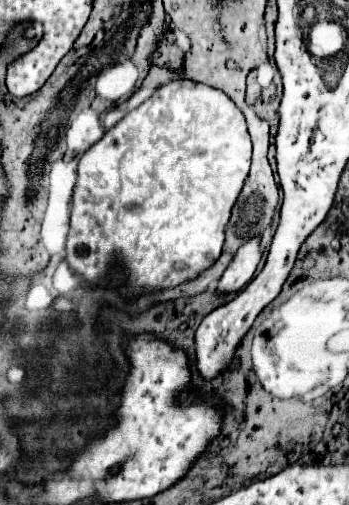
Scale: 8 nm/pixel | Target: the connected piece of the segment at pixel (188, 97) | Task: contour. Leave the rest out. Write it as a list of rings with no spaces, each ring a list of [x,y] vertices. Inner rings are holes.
[[[174,79],[170,83],[164,83],[154,91],[150,99],[146,99],[140,107],[132,109],[128,115],[124,115],[112,129],[104,133],[100,141],[96,141],[86,153],[78,157],[78,179],[72,195],[72,209],[70,209],[70,231],[66,239],[66,263],[72,269],[74,275],[80,277],[82,283],[88,283],[92,287],[108,285],[110,273],[120,269],[124,275],[124,281],[120,287],[116,287],[118,295],[126,301],[134,301],[146,293],[164,291],[170,287],[178,287],[178,283],[186,283],[190,279],[196,279],[202,271],[210,269],[222,255],[224,247],[224,231],[232,215],[232,207],[244,187],[246,175],[250,171],[250,155],[252,155],[252,143],[250,135],[246,131],[246,121],[242,111],[234,105],[234,101],[214,87],[206,87],[204,83],[196,83],[192,79]]]

